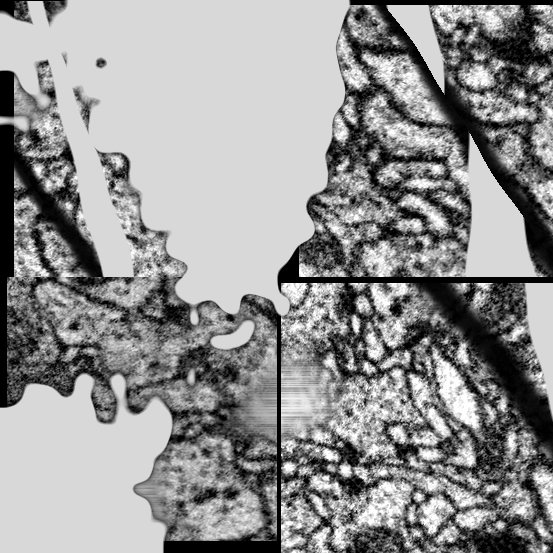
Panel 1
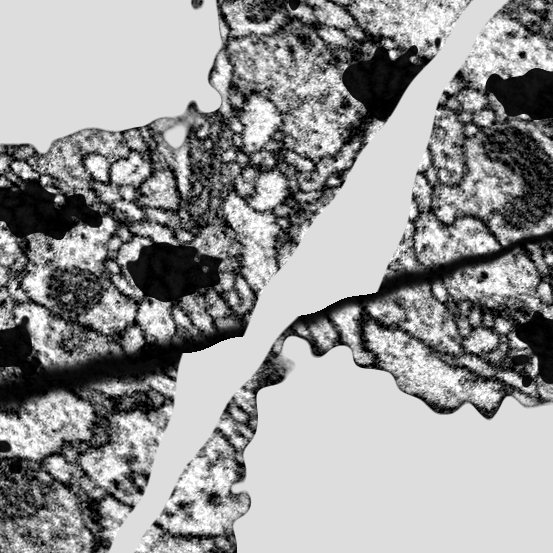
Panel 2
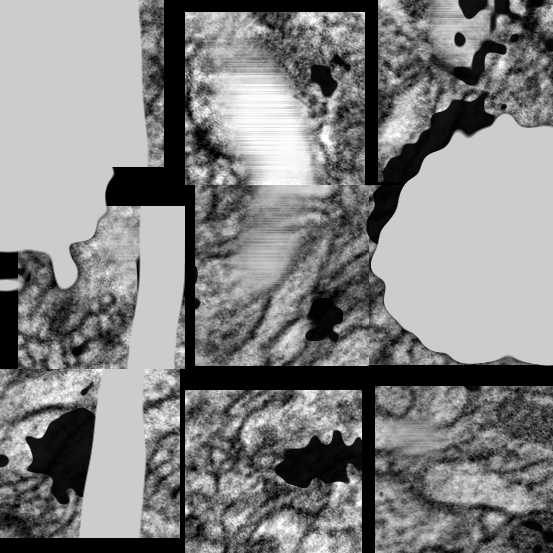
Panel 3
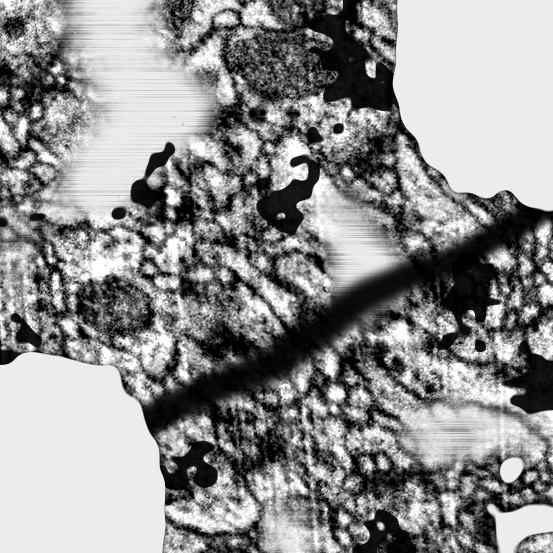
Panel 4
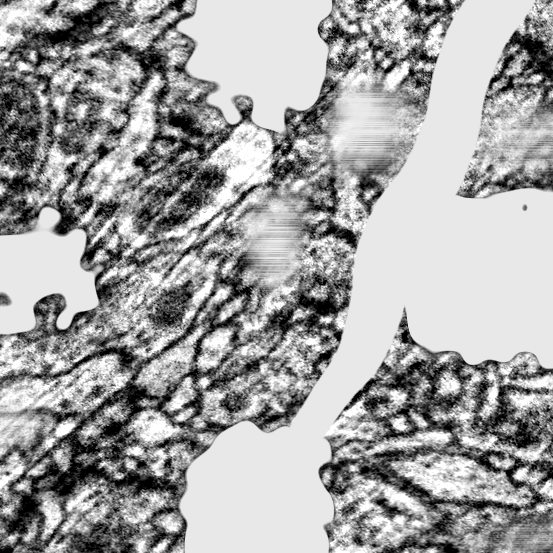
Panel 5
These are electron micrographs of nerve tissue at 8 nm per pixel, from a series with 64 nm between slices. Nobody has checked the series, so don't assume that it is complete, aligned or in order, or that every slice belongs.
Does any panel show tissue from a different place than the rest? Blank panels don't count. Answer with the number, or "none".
none

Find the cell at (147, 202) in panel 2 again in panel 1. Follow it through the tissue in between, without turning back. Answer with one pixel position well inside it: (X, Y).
(462, 453)

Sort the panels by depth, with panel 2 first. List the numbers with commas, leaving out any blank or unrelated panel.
2, 1, 3, 4, 5

